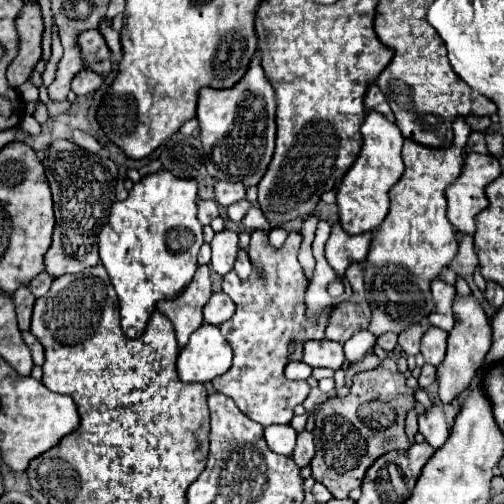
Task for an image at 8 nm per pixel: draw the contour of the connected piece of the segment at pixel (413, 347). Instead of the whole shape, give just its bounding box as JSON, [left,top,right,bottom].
[398,324,424,356]

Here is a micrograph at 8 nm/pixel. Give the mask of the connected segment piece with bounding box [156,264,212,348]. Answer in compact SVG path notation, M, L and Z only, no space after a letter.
M198 266L194 280L184 288L184 292L174 300L160 300L156 304L156 310L166 314L176 330L178 346L182 348L190 334L202 324L202 308L210 300L212 288L210 288L210 268Z

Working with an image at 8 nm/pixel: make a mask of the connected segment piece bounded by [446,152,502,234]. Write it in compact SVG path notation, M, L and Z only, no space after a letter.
M468 154L464 166L462 166L462 174L456 178L456 182L452 182L446 190L446 200L448 200L448 220L452 222L452 226L458 230L458 232L464 232L464 234L474 234L476 232L476 222L474 222L474 216L484 210L488 206L488 198L484 194L484 188L496 180L498 176L502 174L500 170L500 164L494 156L486 156L486 154Z

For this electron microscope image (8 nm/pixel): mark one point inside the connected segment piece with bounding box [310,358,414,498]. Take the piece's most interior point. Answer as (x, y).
(350, 432)

